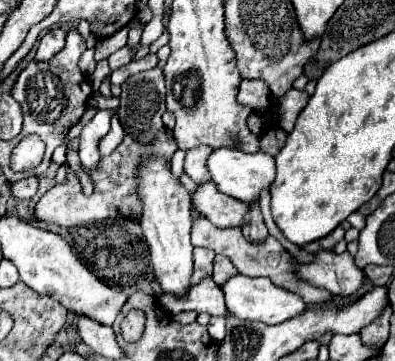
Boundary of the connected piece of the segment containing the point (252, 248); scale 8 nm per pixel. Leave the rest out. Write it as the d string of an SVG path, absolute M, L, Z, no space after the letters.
M200 214L200 216L196 216L194 226L192 226L192 244L194 246L212 248L216 254L228 256L232 260L232 264L238 268L240 274L244 274L244 276L264 276L264 278L270 278L276 286L300 294L308 304L326 304L334 296L334 294L330 294L324 288L316 288L316 286L300 280L296 276L296 262L292 260L292 256L288 254L288 250L274 236L268 236L264 242L250 242L250 240L244 238L242 228L216 228L214 224L210 224L210 220L206 220Z

